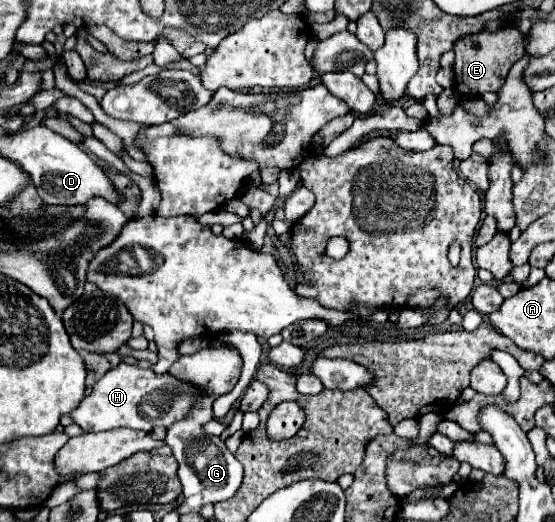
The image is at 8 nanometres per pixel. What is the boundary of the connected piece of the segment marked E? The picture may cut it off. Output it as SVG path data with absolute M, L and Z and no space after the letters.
M506 24L506 26L498 28L496 32L484 30L476 36L464 36L464 38L456 40L454 54L456 54L454 90L460 92L462 96L480 98L488 90L502 88L502 84L510 72L510 66L524 54L524 34L514 24Z

